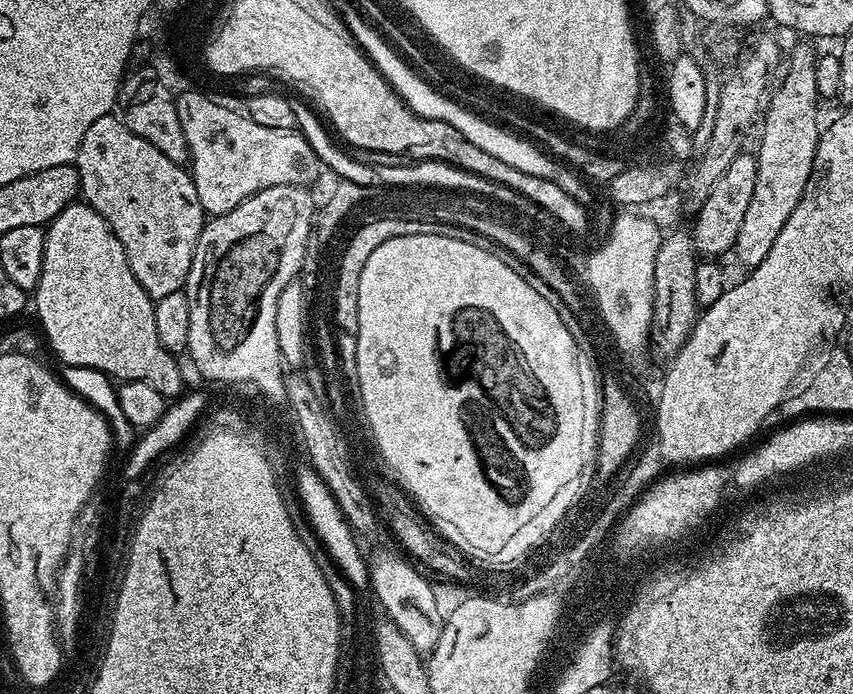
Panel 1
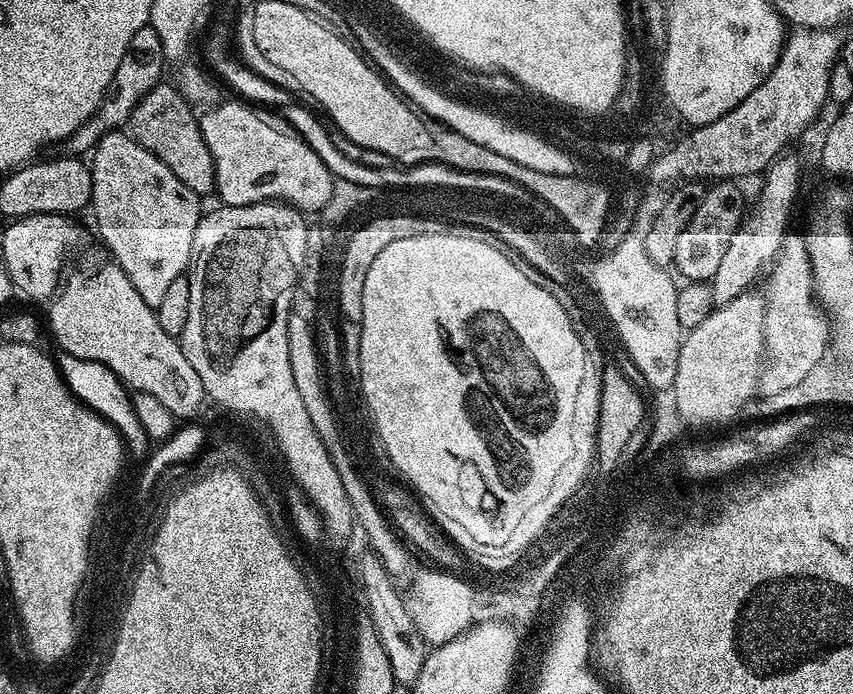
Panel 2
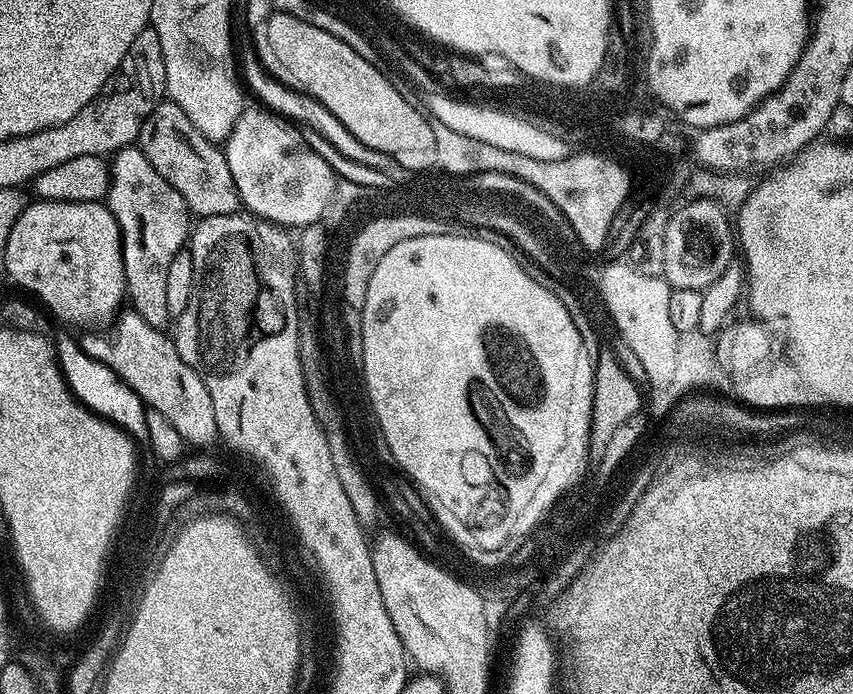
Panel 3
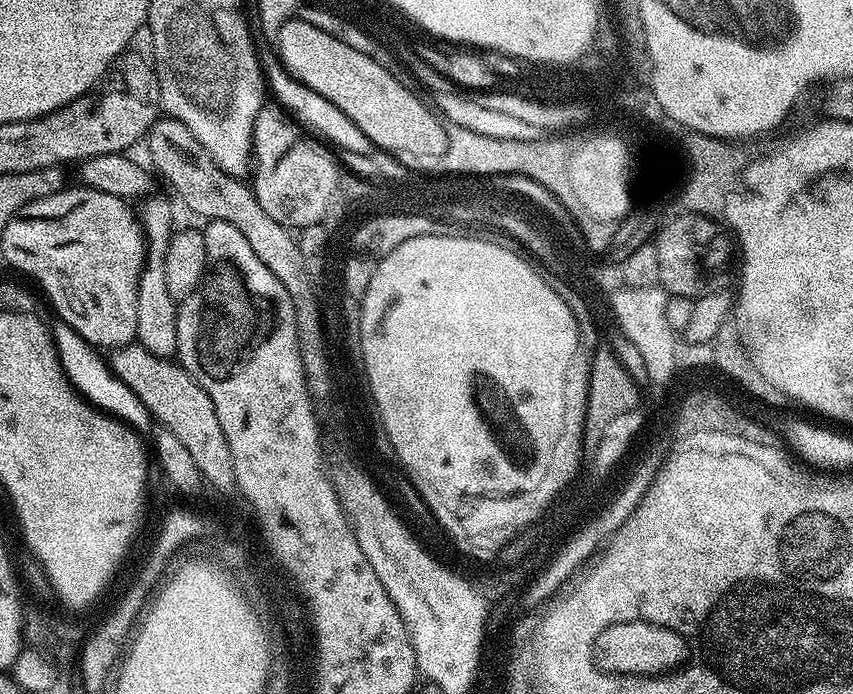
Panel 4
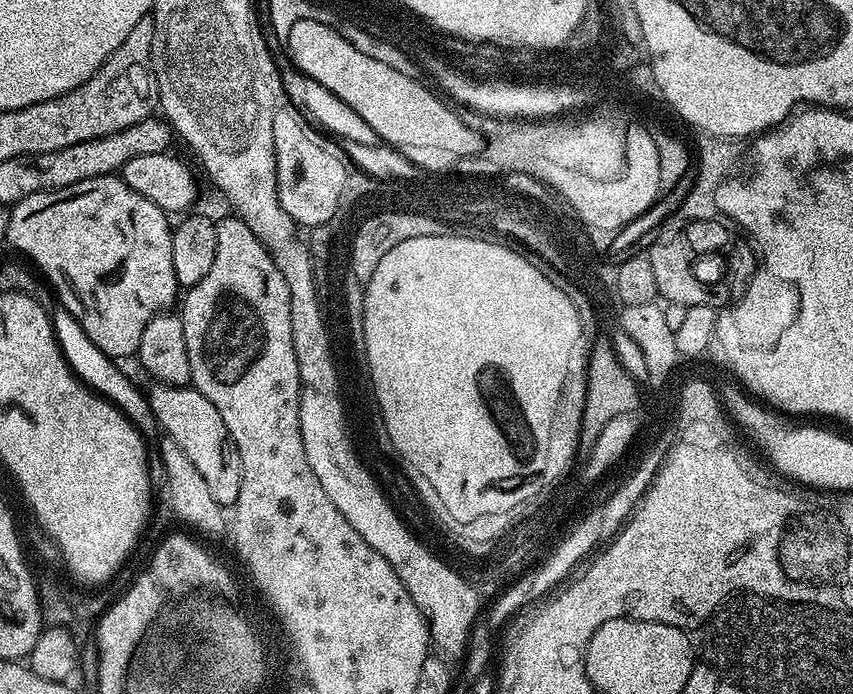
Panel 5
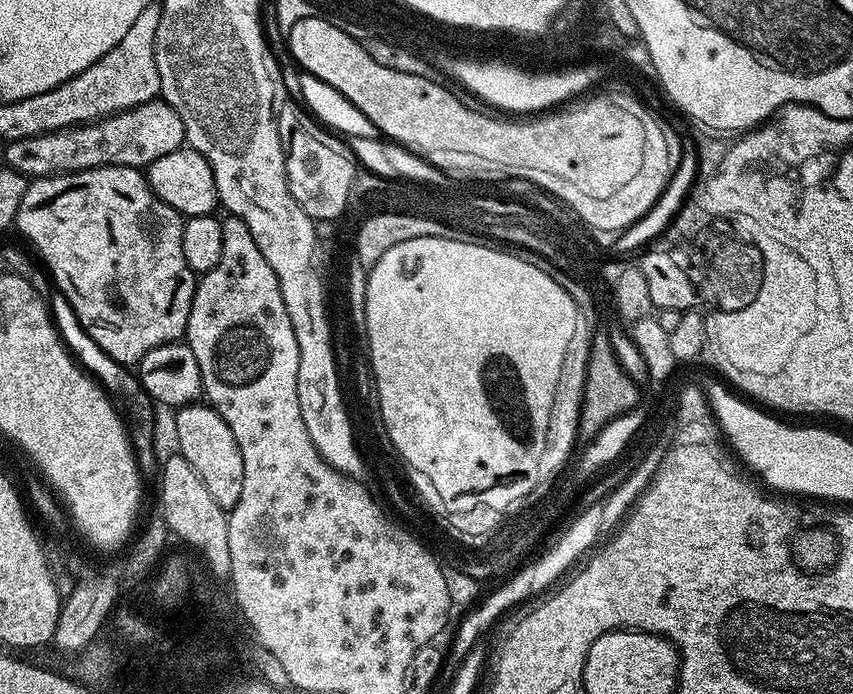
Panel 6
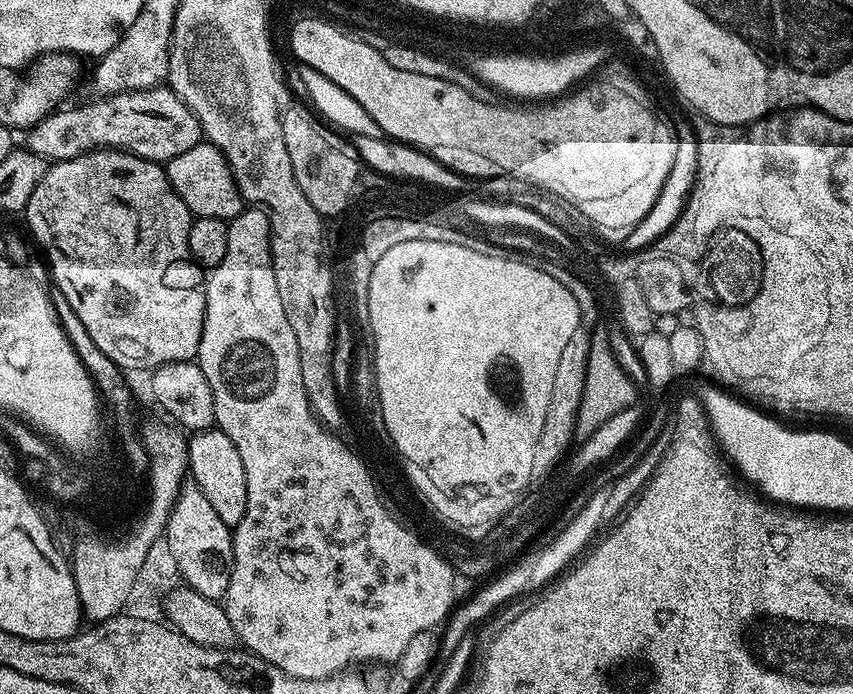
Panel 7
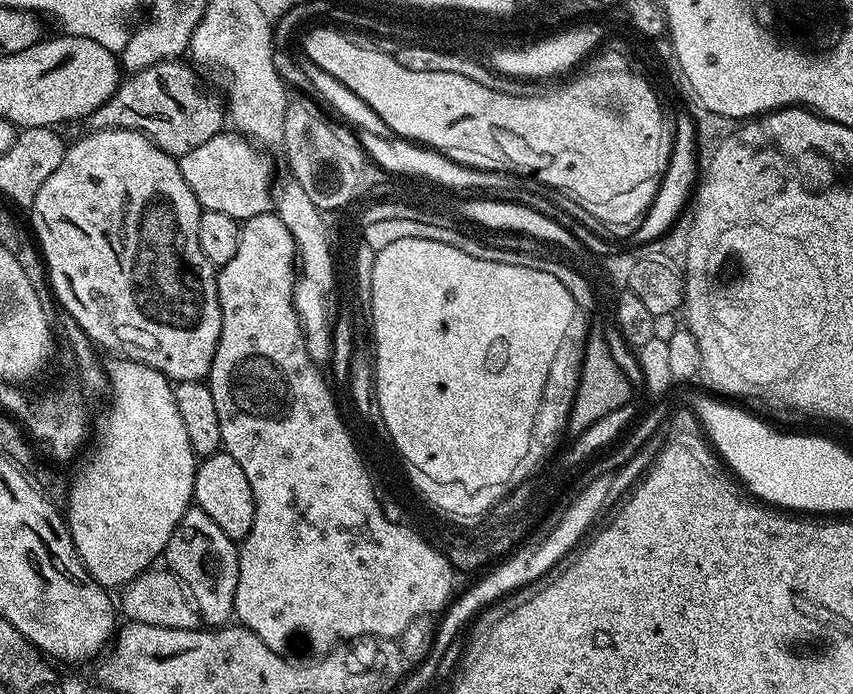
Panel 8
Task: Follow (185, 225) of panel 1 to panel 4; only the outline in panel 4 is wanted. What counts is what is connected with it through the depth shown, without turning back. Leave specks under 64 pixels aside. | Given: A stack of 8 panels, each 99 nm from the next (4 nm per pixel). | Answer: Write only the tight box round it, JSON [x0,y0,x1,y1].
[136,194,178,356]

